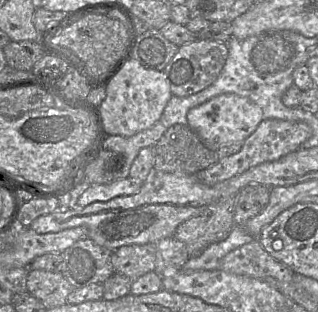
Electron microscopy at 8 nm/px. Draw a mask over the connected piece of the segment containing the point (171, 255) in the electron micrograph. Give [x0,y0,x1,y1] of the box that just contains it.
[153,236,190,277]

